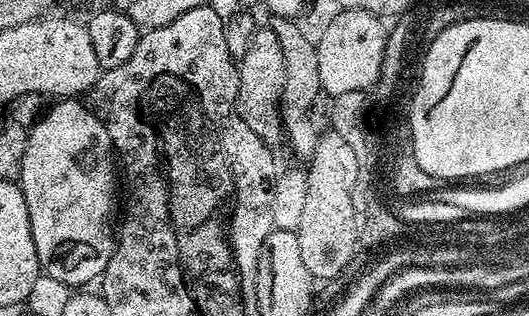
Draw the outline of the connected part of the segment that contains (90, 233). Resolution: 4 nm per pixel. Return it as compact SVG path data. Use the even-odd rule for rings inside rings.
M63 98L46 109L39 117L39 120L32 125L27 133L25 142L25 158L21 158L21 174L17 181L20 190L23 191L25 206L29 210L29 222L31 223L31 233L33 234L33 246L37 250L39 267L42 275L49 278L57 278L57 282L65 282L72 286L87 286L90 280L98 281L103 275L105 266L109 266L109 258L113 258L113 250L117 239L116 229L111 228L111 215L115 212L115 172L117 176L117 160L113 155L111 139L105 130L105 126L99 121L98 116L86 103L80 102L75 98Z

